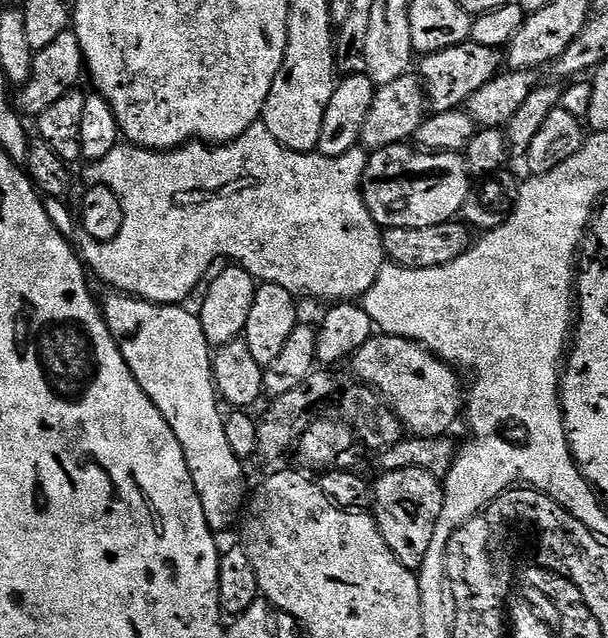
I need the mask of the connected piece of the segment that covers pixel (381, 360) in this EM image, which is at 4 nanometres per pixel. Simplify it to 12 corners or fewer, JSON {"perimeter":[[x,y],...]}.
{"perimeter":[[374,335],[351,376],[413,437],[443,437],[466,401],[429,349]]}

